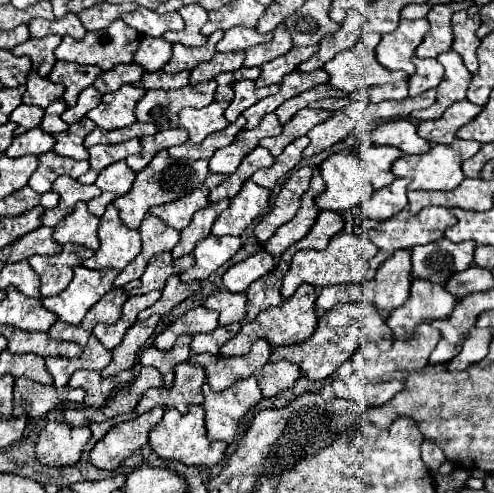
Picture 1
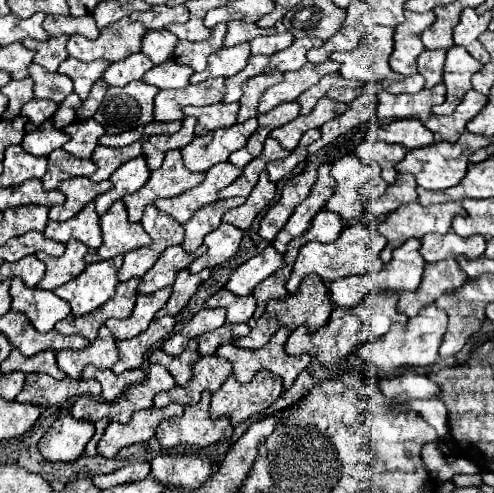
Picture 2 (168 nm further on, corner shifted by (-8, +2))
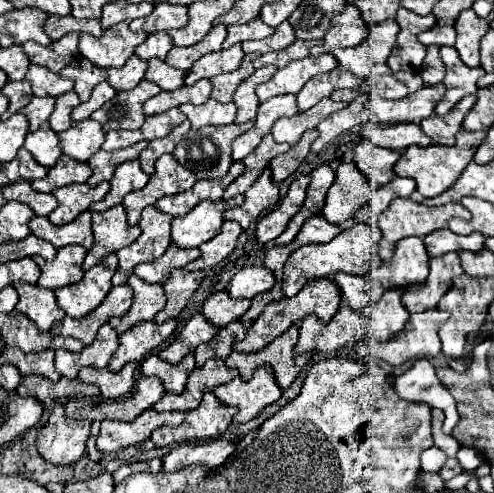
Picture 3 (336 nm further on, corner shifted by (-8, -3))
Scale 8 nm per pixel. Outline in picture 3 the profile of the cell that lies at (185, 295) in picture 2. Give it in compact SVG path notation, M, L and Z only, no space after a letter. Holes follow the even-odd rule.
M174 269L168 277L168 281L164 283L164 293L166 293L166 307L156 313L154 321L156 323L164 323L168 319L174 319L180 315L180 311L186 307L188 299L194 295L194 291L198 289L200 281L204 279L204 271L192 271L192 273L184 273L182 269Z

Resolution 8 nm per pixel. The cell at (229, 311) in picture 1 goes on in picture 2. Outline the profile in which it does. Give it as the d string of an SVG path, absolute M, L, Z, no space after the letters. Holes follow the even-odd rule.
M222 288L214 296L206 300L208 308L226 308L226 322L238 324L238 322L248 322L256 310L256 298L252 294L248 296L236 296L230 290Z

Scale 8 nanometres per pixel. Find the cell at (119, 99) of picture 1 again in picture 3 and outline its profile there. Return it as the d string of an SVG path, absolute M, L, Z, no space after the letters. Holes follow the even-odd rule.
M142 79L134 89L116 93L114 99L96 109L92 113L92 119L96 119L104 131L138 129L140 123L144 123L144 113L142 113L144 101L158 93L160 89L152 81Z

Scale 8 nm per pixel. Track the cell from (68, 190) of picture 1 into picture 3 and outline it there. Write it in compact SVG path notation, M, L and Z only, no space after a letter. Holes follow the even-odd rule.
M102 181L96 187L82 185L64 185L52 191L52 195L58 199L58 207L48 215L48 219L54 225L66 225L74 221L80 213L84 213L92 201L100 201L110 191L110 183Z

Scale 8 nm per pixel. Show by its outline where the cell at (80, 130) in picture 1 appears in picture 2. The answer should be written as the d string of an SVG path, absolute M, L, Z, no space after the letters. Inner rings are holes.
M94 118L76 120L68 128L64 128L66 134L70 134L70 142L66 142L62 148L78 158L90 158L98 138L104 134L104 126L98 124Z

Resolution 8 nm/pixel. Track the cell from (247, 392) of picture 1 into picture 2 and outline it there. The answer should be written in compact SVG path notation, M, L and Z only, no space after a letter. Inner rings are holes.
M260 370L252 382L240 384L230 376L218 392L212 394L212 420L228 416L232 426L266 410L282 394L282 380L268 370Z

